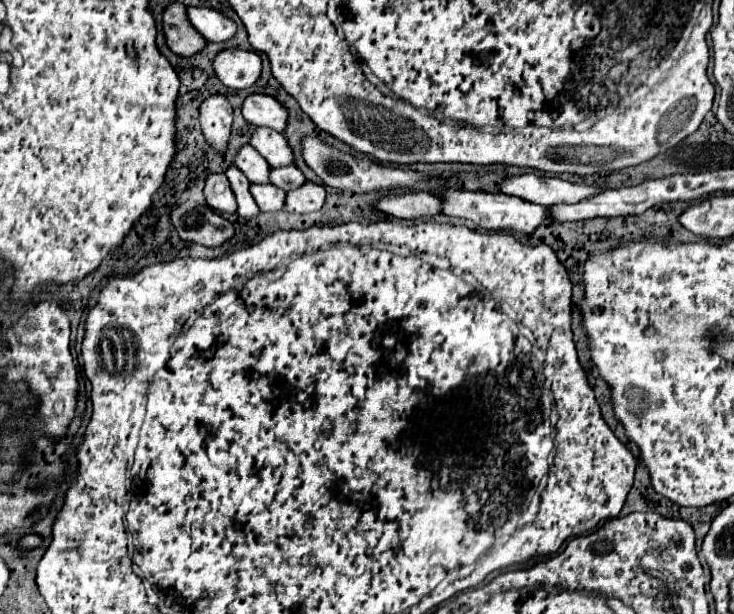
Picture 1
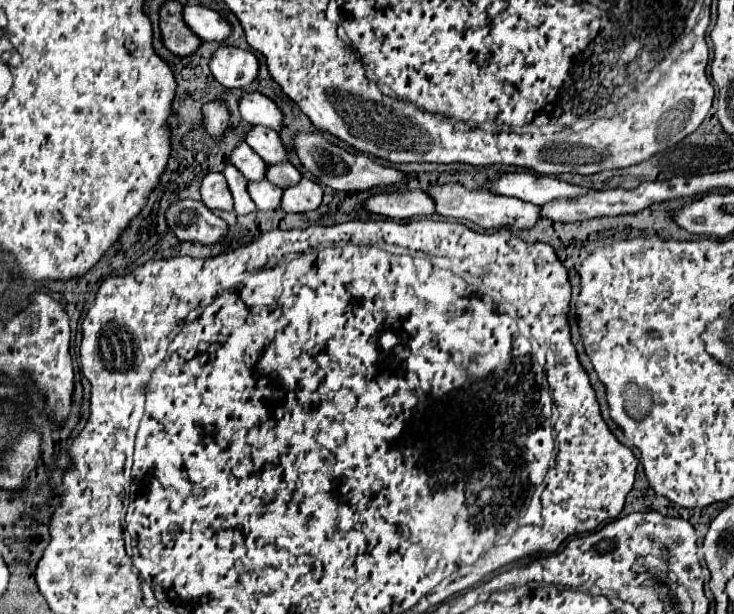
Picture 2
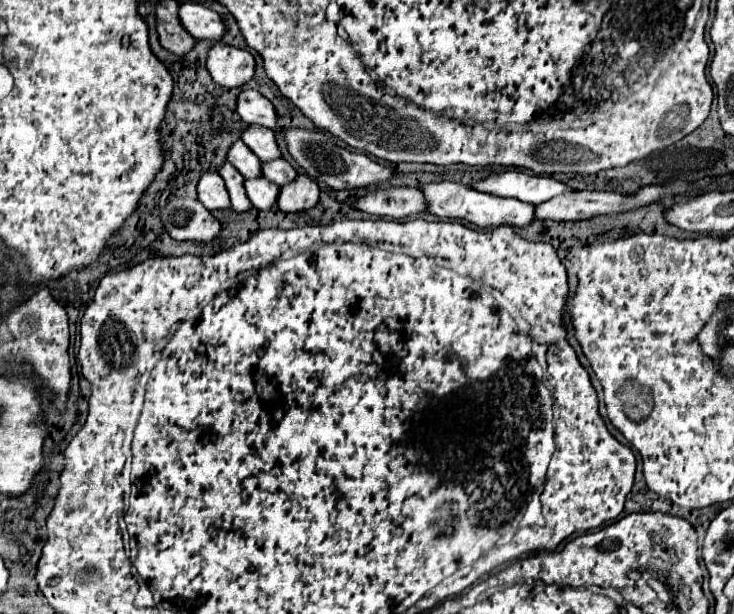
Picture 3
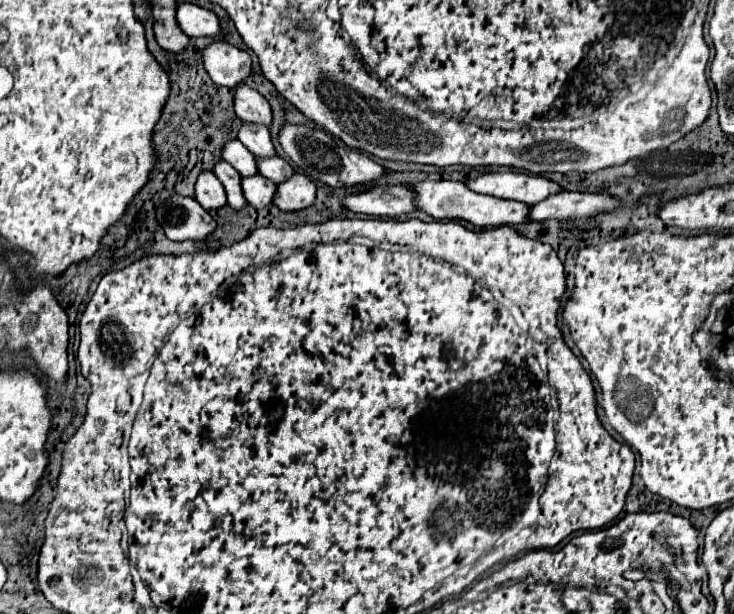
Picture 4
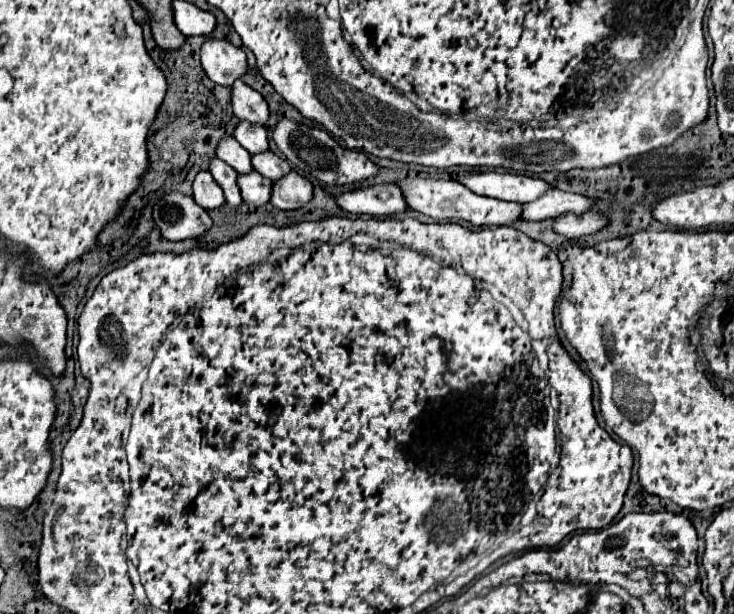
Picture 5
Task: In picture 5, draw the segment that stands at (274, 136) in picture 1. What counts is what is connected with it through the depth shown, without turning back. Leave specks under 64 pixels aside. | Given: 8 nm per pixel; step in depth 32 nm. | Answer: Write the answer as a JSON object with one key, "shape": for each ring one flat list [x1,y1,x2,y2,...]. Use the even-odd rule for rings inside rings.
{"shape":[[238,122,236,130,232,132,232,136,250,152,266,152,268,150,268,132,262,124,252,124,252,122]]}

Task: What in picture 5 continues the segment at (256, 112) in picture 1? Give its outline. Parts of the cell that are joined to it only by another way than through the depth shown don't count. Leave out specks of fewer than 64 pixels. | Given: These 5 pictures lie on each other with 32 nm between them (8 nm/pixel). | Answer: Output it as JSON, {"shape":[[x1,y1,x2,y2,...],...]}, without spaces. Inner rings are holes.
{"shape":[[236,80,236,84,232,84,232,110,240,120,254,124,266,124,268,120,266,100,242,80]]}

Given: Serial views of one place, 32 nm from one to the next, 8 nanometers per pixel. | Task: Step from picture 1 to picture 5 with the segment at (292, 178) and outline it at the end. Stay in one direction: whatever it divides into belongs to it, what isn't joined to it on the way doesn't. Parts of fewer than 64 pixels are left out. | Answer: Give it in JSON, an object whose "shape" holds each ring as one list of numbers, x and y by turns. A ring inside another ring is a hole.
{"shape":[[260,152,260,154,252,156,252,166,256,172,260,172,262,176,266,176,270,180,278,180,284,174,288,174,288,170,290,170,290,164,284,158,276,156,274,152]]}

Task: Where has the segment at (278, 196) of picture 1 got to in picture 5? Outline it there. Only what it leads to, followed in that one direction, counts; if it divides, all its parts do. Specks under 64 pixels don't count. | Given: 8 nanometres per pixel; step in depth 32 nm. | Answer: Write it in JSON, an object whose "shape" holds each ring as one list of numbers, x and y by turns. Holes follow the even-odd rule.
{"shape":[[248,172,248,174,238,174,236,184,240,188,240,196,244,202,262,206,270,200,272,192,272,180,260,176,258,172]]}

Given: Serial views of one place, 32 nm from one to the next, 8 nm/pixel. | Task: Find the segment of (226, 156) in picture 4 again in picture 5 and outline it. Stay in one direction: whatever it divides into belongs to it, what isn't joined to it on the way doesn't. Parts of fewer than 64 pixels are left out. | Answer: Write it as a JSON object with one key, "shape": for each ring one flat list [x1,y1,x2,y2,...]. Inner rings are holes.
{"shape":[[222,138,220,140,220,144,216,146,216,158,224,160,238,174,246,174,246,172,254,170,250,164,250,152,244,150,234,138]]}

